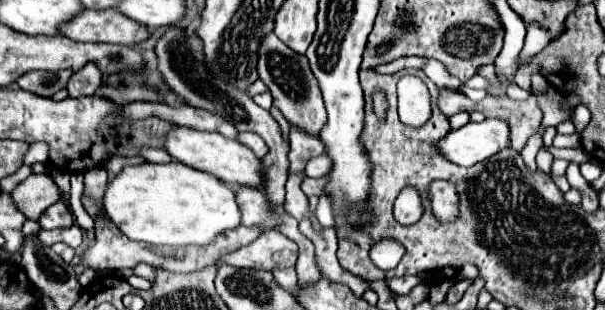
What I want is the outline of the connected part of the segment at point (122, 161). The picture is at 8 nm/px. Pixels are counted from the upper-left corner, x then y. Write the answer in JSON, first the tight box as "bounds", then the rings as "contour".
{"bounds":[105,156,143,176],"contour":[[[109,156],[109,158],[105,158],[105,168],[107,168],[109,176],[113,176],[113,174],[121,172],[123,166],[139,164],[139,162],[143,162],[143,160],[141,158],[131,158],[131,156]]]}

